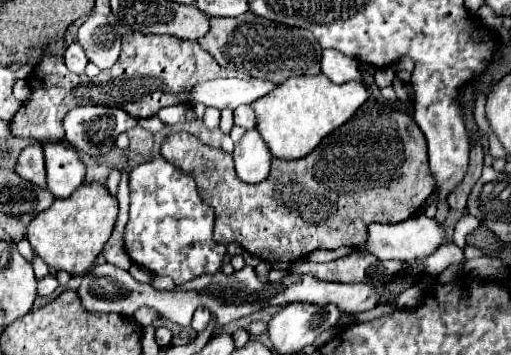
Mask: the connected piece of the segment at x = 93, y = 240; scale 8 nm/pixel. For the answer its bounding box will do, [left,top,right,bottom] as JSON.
[25,183,119,275]

